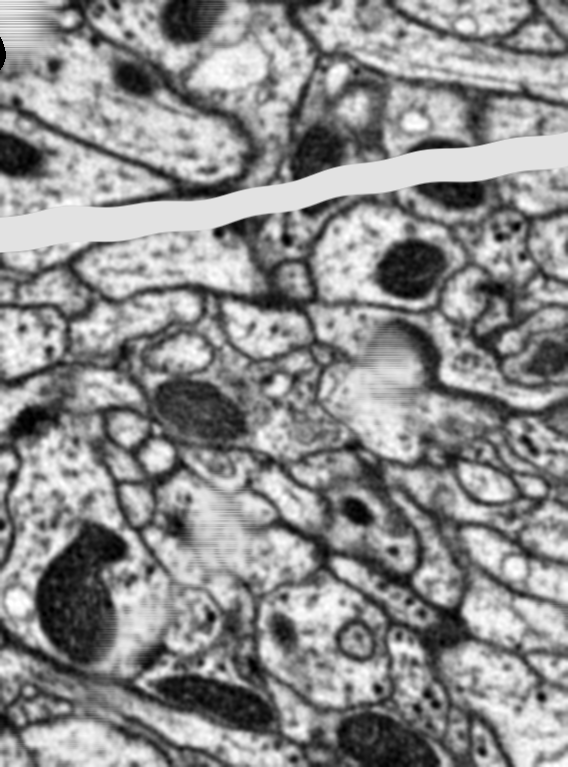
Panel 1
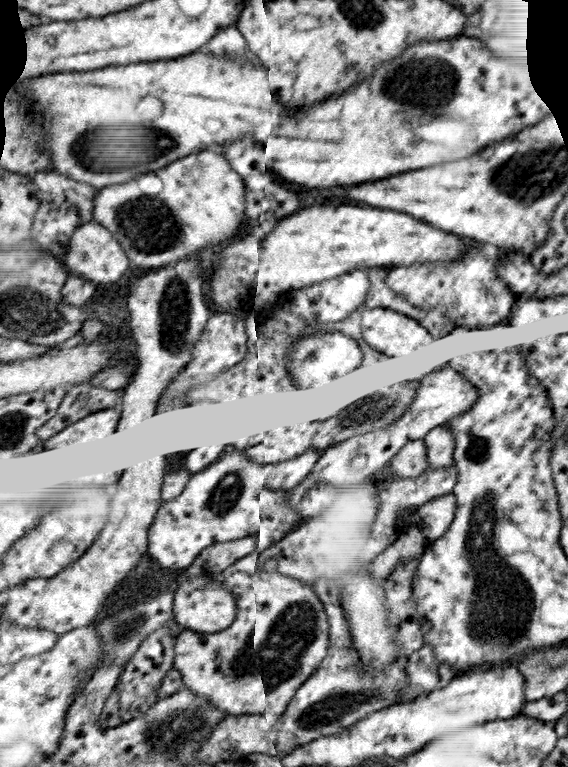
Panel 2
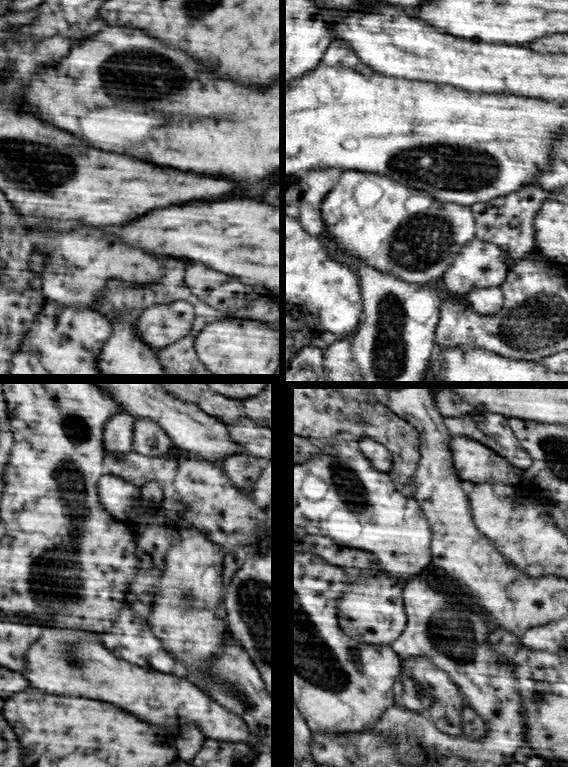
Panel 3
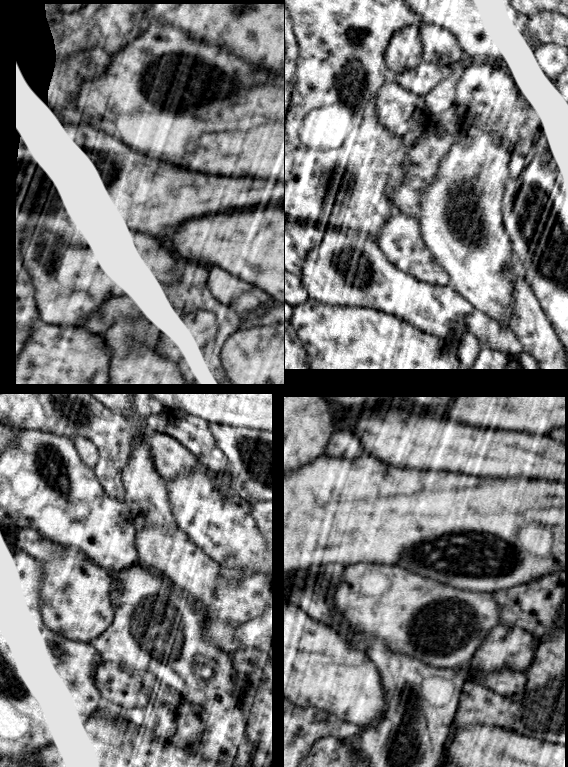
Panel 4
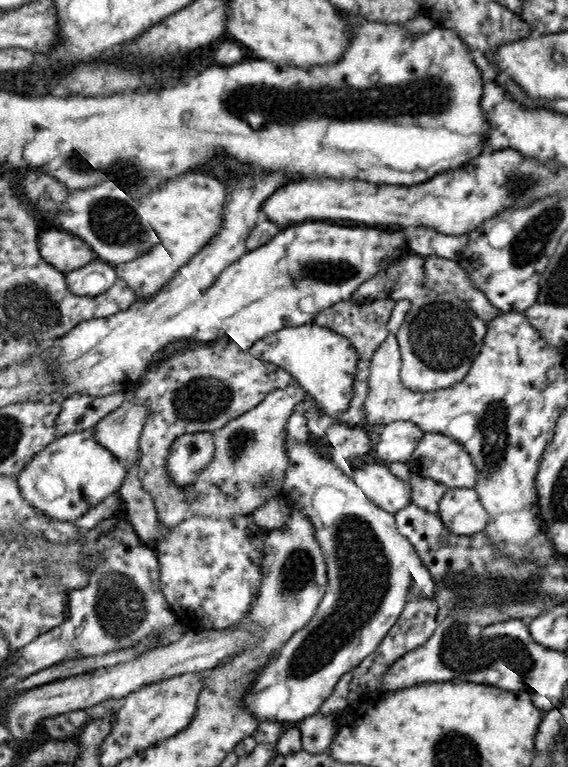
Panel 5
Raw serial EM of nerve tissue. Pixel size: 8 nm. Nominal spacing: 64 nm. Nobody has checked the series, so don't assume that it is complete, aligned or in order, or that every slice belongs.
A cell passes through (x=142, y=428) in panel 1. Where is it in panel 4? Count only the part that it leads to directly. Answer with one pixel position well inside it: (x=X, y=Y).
(x=403, y=51)

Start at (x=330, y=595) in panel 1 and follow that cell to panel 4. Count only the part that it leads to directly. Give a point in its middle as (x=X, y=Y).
(x=20, y=698)

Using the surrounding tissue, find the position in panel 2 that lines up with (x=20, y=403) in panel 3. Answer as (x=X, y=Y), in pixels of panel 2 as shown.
(x=536, y=421)

